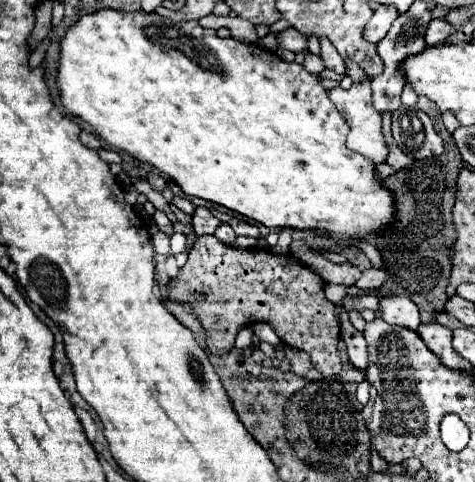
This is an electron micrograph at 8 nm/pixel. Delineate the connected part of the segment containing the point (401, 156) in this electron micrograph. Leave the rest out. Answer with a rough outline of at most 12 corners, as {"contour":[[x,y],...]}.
{"contour":[[387,136],[389,156],[387,162],[395,170],[405,168],[411,162],[393,138]]}

